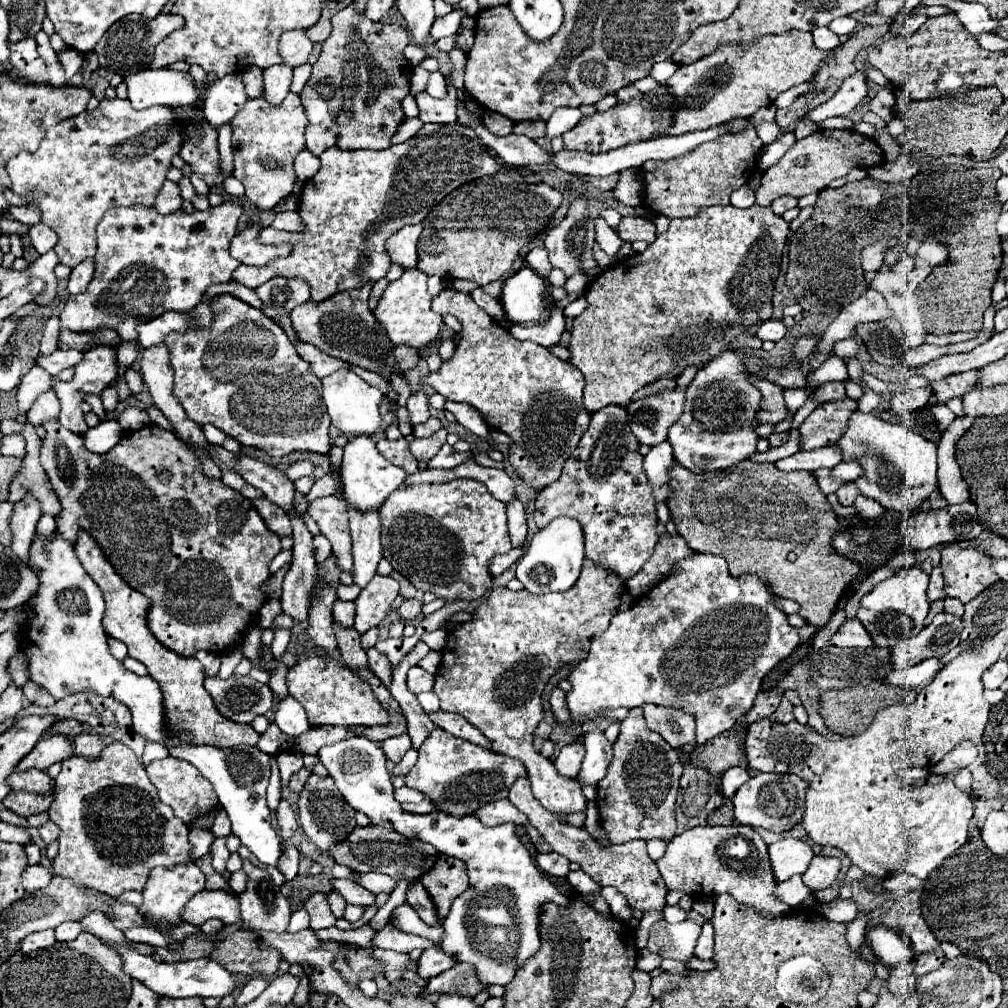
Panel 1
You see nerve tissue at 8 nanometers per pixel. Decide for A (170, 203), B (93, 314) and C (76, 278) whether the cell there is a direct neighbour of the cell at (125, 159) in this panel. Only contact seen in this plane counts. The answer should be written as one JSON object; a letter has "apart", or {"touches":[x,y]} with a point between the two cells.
{"A":{"touches":[157,192]},"B":{"touches":[104,214]},"C":{"touches":[82,260]}}

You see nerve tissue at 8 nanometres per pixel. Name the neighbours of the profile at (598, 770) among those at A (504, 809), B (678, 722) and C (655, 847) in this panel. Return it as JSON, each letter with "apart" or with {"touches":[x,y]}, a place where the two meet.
{"A":"apart","B":"apart","C":"apart"}

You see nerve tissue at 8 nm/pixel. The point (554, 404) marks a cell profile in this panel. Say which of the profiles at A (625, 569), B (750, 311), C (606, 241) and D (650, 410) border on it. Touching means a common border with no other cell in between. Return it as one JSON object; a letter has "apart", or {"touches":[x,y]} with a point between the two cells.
{"A":{"touches":[569,456]},"B":{"touches":[583,386]},"C":"apart","D":"apart"}

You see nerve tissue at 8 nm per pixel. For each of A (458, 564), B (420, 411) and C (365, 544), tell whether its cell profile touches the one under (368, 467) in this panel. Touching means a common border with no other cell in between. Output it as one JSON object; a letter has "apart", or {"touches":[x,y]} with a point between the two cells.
{"A":{"touches":[392,493]},"B":"apart","C":{"touches":[365,510]}}

